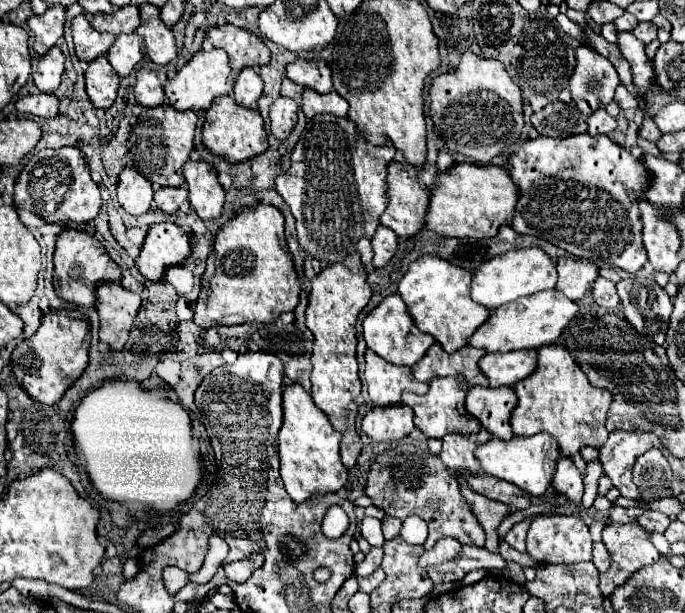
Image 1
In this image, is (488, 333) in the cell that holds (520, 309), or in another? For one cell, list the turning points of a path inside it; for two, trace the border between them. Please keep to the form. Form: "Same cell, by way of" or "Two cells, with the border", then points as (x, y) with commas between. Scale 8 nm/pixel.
Same cell, by way of (511, 330)

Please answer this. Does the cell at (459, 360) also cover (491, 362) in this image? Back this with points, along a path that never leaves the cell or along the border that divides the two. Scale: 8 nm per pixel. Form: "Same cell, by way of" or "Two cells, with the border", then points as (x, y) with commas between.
Two cells, with the border (485, 352), (485, 355), (480, 359), (479, 366), (482, 370), (482, 373), (484, 373), (484, 375), (487, 375), (487, 378), (489, 379), (489, 386)

